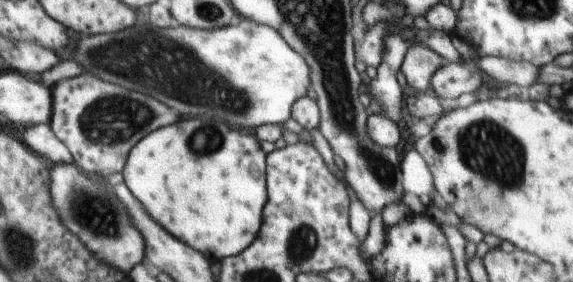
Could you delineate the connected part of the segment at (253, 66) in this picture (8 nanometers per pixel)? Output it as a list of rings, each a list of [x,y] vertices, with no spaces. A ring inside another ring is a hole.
[[[247,18],[241,20],[241,24],[235,24],[235,26],[227,26],[227,28],[217,28],[215,30],[203,30],[190,28],[189,26],[179,25],[167,29],[161,29],[158,27],[151,27],[150,25],[137,25],[135,28],[129,28],[129,30],[123,32],[117,32],[117,34],[105,34],[105,35],[83,35],[79,40],[79,43],[73,50],[73,58],[79,66],[83,68],[83,72],[89,74],[95,74],[95,76],[102,77],[103,80],[110,81],[111,84],[117,84],[117,86],[134,92],[141,92],[153,98],[157,98],[160,102],[163,102],[169,108],[173,108],[182,118],[187,116],[209,116],[211,118],[223,118],[225,122],[233,124],[237,128],[260,128],[264,125],[283,126],[284,122],[287,122],[289,118],[293,116],[294,104],[298,103],[307,96],[309,88],[311,88],[311,66],[307,64],[307,60],[303,56],[299,56],[299,52],[295,48],[291,48],[291,44],[287,44],[287,40],[283,40],[283,36],[271,28],[271,26],[263,26],[263,24],[257,24],[257,22],[251,22]]]

